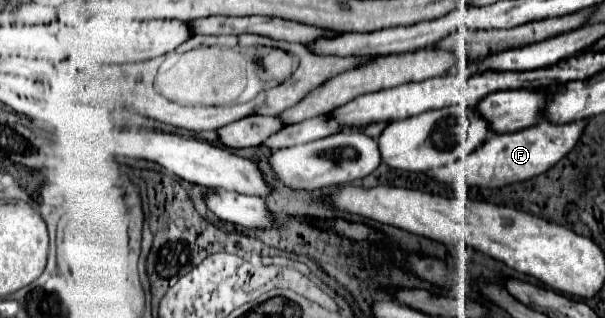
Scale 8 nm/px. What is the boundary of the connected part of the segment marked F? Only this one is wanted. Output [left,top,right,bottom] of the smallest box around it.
[427,118,589,188]

